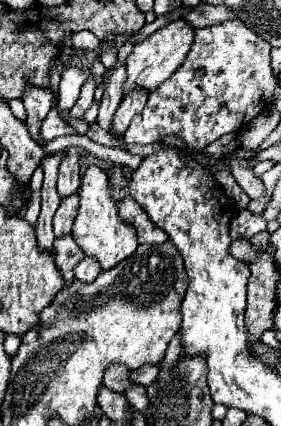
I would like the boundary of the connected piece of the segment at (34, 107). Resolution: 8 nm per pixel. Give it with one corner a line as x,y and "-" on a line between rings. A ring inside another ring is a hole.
29,86
27,92
25,92
25,98
23,98
23,104
25,104
25,110
27,110
27,128
29,128
31,136
35,136
37,144
45,146
45,140
39,136
39,130
41,130
43,118
47,116
47,112
53,106
51,90
49,88
41,90
41,88

